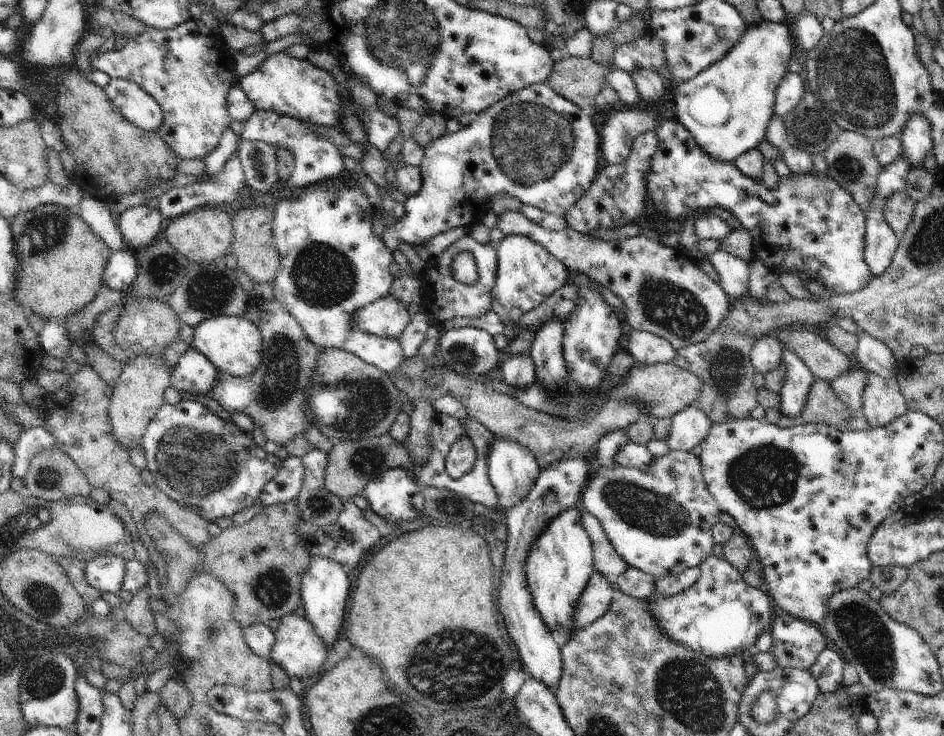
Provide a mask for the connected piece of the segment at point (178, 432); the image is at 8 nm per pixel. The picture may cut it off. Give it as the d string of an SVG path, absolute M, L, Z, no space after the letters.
M180 400L175 404L164 403L150 422L141 442L147 469L153 474L155 485L172 500L191 507L198 515L215 522L218 518L232 518L236 512L250 508L259 498L264 487L283 465L283 460L258 446L252 433L242 431L236 423L218 417L200 401Z

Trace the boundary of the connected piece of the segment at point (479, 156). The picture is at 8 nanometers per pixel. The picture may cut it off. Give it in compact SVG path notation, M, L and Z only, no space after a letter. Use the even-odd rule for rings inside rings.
M538 83L532 86L528 86L524 90L515 92L503 98L500 102L497 102L494 106L488 107L484 112L478 115L478 118L470 123L468 126L463 127L453 134L446 134L439 139L436 139L435 143L425 148L425 153L419 166L421 168L421 175L423 176L420 190L411 197L408 197L404 203L405 213L396 220L394 226L386 225L383 232L383 240L386 246L394 251L398 246L398 242L406 242L412 247L418 246L428 242L430 238L434 238L436 234L442 234L449 230L455 229L461 226L473 226L475 223L490 221L490 213L488 210L488 202L498 193L506 193L510 196L514 196L520 200L521 203L526 203L543 211L554 213L555 215L565 216L568 209L587 192L588 188L592 184L596 173L599 171L598 167L598 154L601 153L601 142L598 138L598 132L592 122L592 117L588 116L579 106L576 106L573 102L566 100L563 96L556 94L550 85L546 83Z

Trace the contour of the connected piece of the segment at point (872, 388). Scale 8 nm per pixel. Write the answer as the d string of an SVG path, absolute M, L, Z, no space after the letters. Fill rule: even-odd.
M867 373L867 383L862 393L860 415L863 415L871 428L886 426L908 411L907 404L896 378L885 379L882 376Z

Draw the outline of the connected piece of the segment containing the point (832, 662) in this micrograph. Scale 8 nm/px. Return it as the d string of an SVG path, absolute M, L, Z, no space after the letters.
M824 649L816 658L816 662L809 668L812 676L817 680L820 693L835 693L843 684L844 658L832 649Z

